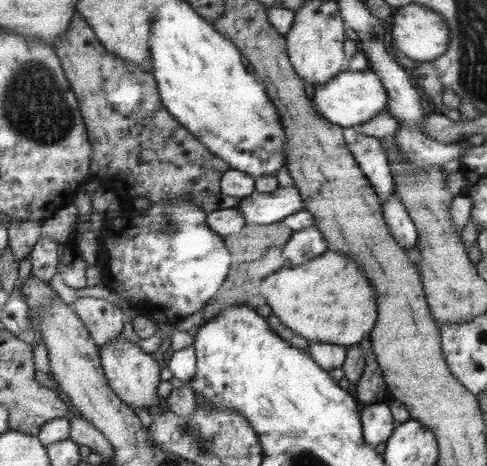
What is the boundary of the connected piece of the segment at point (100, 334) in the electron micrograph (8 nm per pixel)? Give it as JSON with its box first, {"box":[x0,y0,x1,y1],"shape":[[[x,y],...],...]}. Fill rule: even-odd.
{"box":[73,297,126,347],"shape":[[[82,297],[74,302],[73,311],[82,320],[87,333],[98,347],[120,335],[126,319],[117,305],[105,299]]]}

